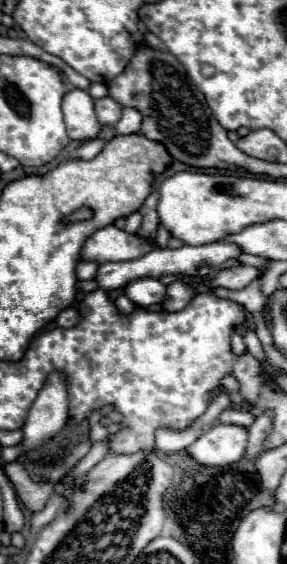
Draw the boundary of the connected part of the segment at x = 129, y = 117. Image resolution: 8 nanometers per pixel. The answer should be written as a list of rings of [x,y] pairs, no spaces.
[[[130,107],[122,109],[122,119],[114,125],[116,135],[130,135],[130,133],[138,133],[140,131],[140,123],[142,123],[142,115]]]

